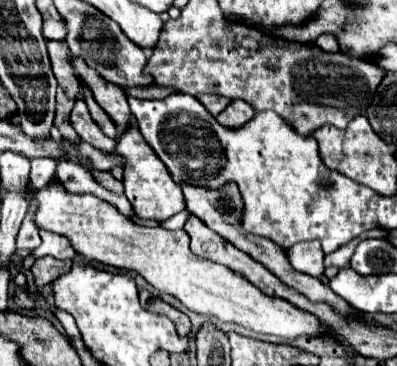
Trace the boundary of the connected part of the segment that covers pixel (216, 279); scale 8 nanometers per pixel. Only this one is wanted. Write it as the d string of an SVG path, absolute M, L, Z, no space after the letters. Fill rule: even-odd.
M51 183L41 191L33 191L33 187L29 185L25 189L25 195L29 201L31 197L37 197L37 227L65 235L71 241L73 249L87 261L137 271L155 289L177 297L185 307L195 313L215 315L221 321L239 323L257 333L269 333L289 339L319 337L331 341L325 325L317 321L317 317L313 317L311 313L305 313L283 299L261 293L253 283L224 265L197 257L189 249L189 237L183 229L167 231L163 227L135 225L107 201L93 195L69 195L61 183ZM185 273L191 273L191 277L185 277Z

